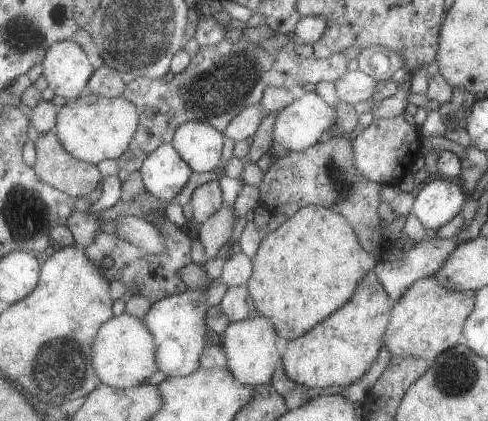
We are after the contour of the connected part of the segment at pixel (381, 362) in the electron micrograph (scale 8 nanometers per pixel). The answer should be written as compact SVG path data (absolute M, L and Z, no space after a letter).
M383 344L379 348L378 358L372 363L372 366L357 381L349 385L349 387L335 390L335 392L341 394L343 397L349 397L351 403L362 404L370 387L387 367L390 357L390 351Z

